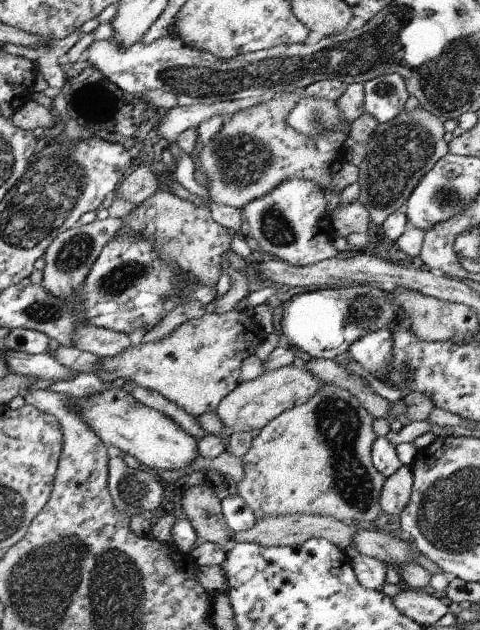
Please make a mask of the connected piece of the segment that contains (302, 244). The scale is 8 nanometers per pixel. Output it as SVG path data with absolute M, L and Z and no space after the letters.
M289 179L282 182L270 193L248 202L241 209L250 242L259 245L261 254L298 267L334 257L337 252L331 246L331 240L335 234L330 216L325 214L327 198L311 181Z

